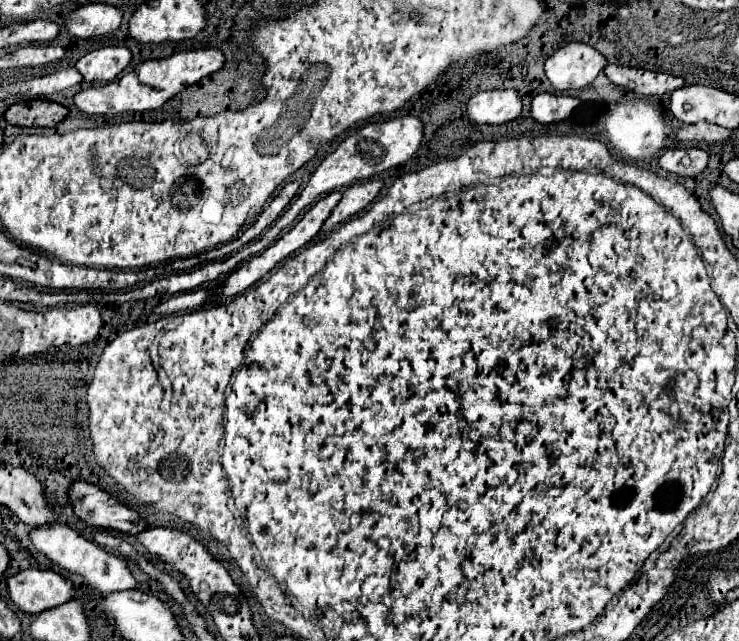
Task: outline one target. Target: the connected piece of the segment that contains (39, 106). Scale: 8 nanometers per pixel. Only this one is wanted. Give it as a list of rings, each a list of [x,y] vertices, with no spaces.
[[[33,100],[29,106],[25,102],[13,104],[5,112],[5,120],[15,126],[39,126],[39,128],[55,128],[61,120],[65,120],[69,110],[57,102]]]

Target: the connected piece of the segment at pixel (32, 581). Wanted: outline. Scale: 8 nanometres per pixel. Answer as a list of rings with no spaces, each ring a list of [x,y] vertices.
[[[27,568],[7,580],[11,600],[27,614],[39,614],[75,598],[75,586],[59,572]]]

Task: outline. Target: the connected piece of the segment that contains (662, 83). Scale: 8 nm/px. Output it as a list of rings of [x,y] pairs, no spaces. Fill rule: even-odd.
[[[609,64],[605,66],[603,72],[613,84],[637,94],[645,94],[645,96],[663,96],[685,86],[683,78],[669,76],[665,72],[651,72],[643,68],[627,68],[627,66]]]

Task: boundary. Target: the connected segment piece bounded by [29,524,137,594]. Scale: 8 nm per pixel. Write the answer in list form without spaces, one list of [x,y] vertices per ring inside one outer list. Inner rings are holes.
[[[61,524],[41,526],[41,528],[31,530],[29,538],[37,546],[37,550],[41,550],[53,564],[83,576],[89,586],[93,586],[95,590],[99,590],[103,594],[137,588],[137,580],[131,574],[131,568],[123,558],[119,558],[119,556],[107,552],[105,548],[93,544],[91,540],[87,540],[85,536],[81,536],[77,530],[73,530],[69,526],[61,526]]]

